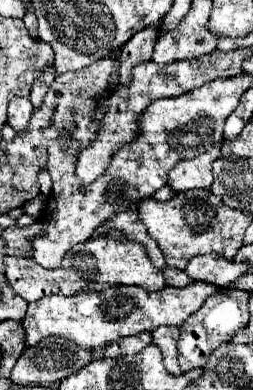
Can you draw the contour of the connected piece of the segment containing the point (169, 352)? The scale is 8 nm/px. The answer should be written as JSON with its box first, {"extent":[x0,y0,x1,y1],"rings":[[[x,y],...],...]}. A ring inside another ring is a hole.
{"extent":[152,326,182,374],"rings":[[[162,326],[162,328],[156,328],[156,330],[152,332],[154,344],[162,350],[164,364],[166,364],[166,370],[168,370],[170,374],[182,374],[182,370],[180,370],[180,366],[178,366],[178,358],[176,358],[178,334],[180,334],[180,330],[178,330],[176,326]]]}

